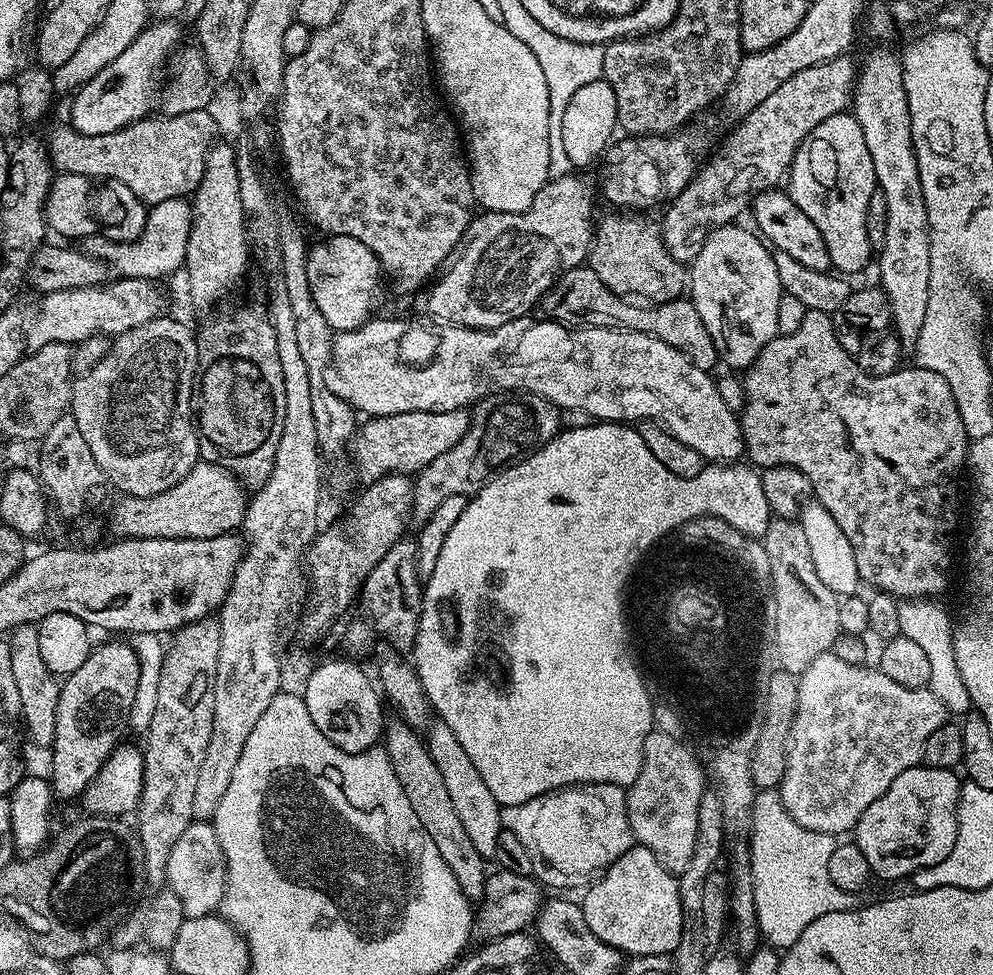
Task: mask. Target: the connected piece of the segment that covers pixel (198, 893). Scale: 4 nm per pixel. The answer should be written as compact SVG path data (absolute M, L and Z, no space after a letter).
M196 820L190 826L186 826L182 838L178 838L178 842L174 842L174 850L170 850L170 862L166 862L164 879L166 888L173 891L182 902L185 917L211 916L219 909L224 897L226 866L215 823Z

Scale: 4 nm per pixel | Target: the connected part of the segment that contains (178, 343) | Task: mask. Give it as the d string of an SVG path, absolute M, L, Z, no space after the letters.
M161 314L155 320L146 322L142 326L134 326L134 330L126 330L121 336L115 337L114 347L94 366L94 370L77 375L72 381L72 403L70 414L74 422L78 422L78 430L82 430L82 438L86 438L86 446L90 446L90 454L94 454L94 462L98 462L100 469L108 476L108 483L116 488L124 496L137 496L138 498L150 498L154 494L162 494L170 490L201 459L200 437L196 434L193 417L188 417L188 407L194 404L194 389L198 384L198 346L196 345L197 333L191 332L180 320L171 320L167 314Z

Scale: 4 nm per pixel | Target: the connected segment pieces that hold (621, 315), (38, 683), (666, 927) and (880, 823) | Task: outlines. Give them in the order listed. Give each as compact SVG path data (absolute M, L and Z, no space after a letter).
M581 266L571 268L569 272L564 272L551 289L545 292L542 301L543 308L545 317L557 320L559 324L566 324L571 329L622 328L626 332L641 332L647 336L653 336L662 342L666 342L666 346L674 346L674 350L678 350L686 358L690 358L690 362L694 362L694 366L698 366L706 373L711 373L712 367L718 364L716 342L706 330L706 326L702 326L702 318L698 318L698 310L692 305L691 299L688 298L671 300L661 304L633 302L631 299L614 294L614 290L610 290L606 286L606 282L602 282L602 278L598 278L598 274L594 274L592 268Z
M35 623L18 624L11 629L7 642L10 646L10 670L14 674L15 684L18 685L23 731L27 739L29 736L38 747L48 750L54 742L61 681L42 659L42 650L38 646L39 637L40 629Z
M633 846L622 854L601 874L599 880L592 881L583 893L582 907L586 926L606 942L606 946L614 946L625 957L633 956L668 956L676 951L678 942L682 938L684 929L684 915L682 914L682 898L680 897L680 881L650 850Z
M917 766L910 770L902 770L902 774L898 774L898 778L894 778L894 782L890 782L890 790L886 790L886 794L882 794L882 798L878 798L874 802L870 802L870 806L866 806L866 814L862 814L862 818L854 829L854 843L858 846L858 850L862 850L866 862L870 862L873 877L881 876L884 880L900 880L904 876L905 879L926 866L934 866L938 862L942 862L942 858L946 858L946 854L950 854L950 850L954 850L954 842L958 838L958 806L960 805L960 785L962 783L961 777L959 775L956 777L956 775L957 773L951 768Z

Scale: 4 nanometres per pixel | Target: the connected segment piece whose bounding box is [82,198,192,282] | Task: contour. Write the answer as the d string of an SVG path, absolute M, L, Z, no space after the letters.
M184 198L167 200L149 207L146 226L138 239L130 241L129 244L115 244L113 240L107 240L102 234L97 234L83 241L82 248L96 260L104 261L117 277L156 282L159 281L159 276L181 271L191 229L191 203Z

